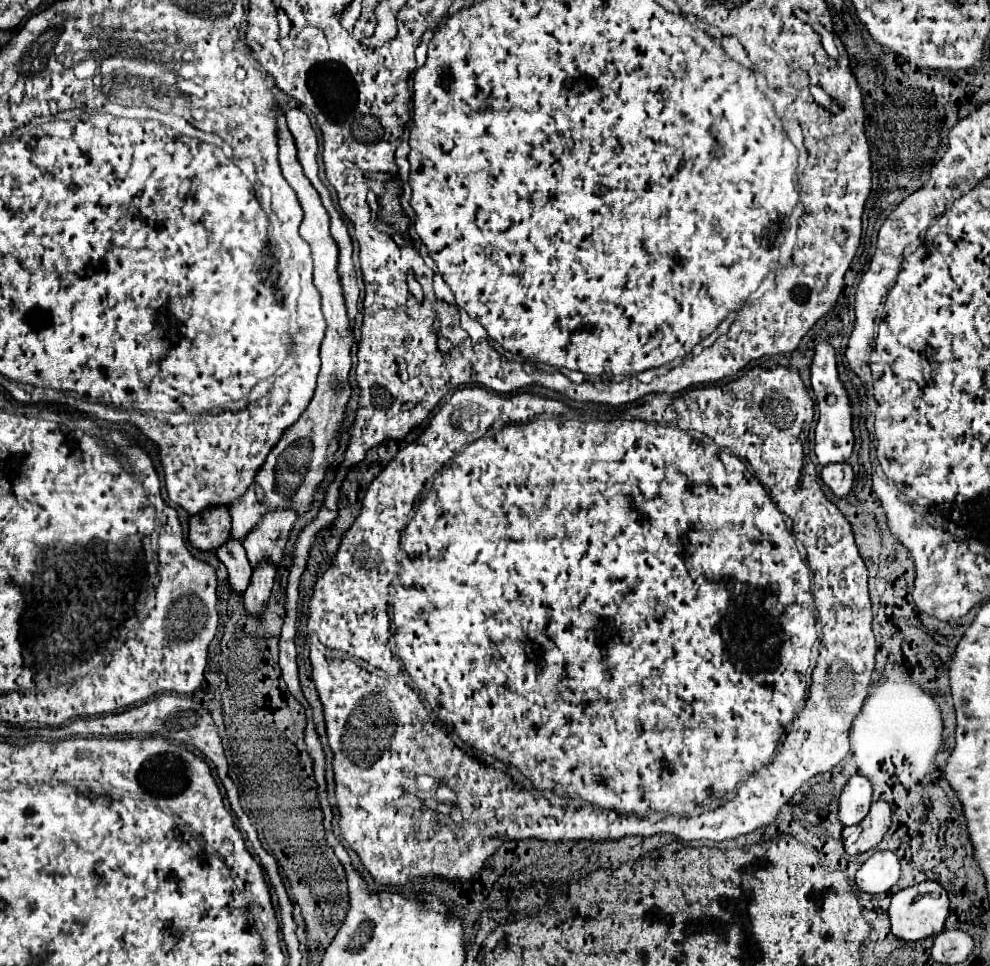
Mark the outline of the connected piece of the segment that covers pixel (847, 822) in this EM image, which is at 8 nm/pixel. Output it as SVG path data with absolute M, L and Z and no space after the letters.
M852 776L842 790L838 816L844 826L852 826L862 822L872 804L872 786L864 776Z

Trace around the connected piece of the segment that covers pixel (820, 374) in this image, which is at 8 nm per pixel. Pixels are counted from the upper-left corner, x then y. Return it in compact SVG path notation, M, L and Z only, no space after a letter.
M822 342L816 346L810 374L812 374L812 390L816 394L818 408L820 408L820 420L816 424L816 456L822 466L836 464L836 462L848 462L848 458L852 456L852 448L854 448L852 406L850 406L850 396L844 390L844 384L838 376L834 348L828 342Z

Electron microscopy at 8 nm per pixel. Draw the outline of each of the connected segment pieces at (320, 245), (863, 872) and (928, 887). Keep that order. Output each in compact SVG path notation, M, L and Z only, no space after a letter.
M280 112L278 114L278 126L280 126L280 166L286 182L294 188L298 194L300 206L304 208L304 220L300 224L300 236L312 246L312 258L314 258L314 286L318 288L322 296L322 312L328 322L326 336L322 340L320 358L322 358L322 370L318 374L318 386L314 392L314 398L310 400L306 412L300 416L300 420L290 426L288 432L280 438L278 446L272 448L268 454L264 466L258 470L254 482L246 490L246 494L230 506L232 516L232 538L244 540L248 536L248 530L256 526L260 518L264 518L266 512L274 510L294 510L298 516L306 514L314 502L314 494L324 480L324 474L332 464L336 462L336 452L340 448L340 422L346 412L346 404L352 396L350 386L350 368L352 368L352 344L354 344L354 332L352 332L352 320L348 318L348 310L344 306L344 292L340 286L340 274L338 274L338 246L334 238L330 236L330 218L324 210L320 196L316 194L314 186L304 178L304 172L300 170L300 162L296 158L296 146L294 138L288 132L286 118Z
M874 852L856 874L856 886L868 894L888 892L900 878L900 860L894 852Z
M926 880L926 882L914 884L896 892L892 896L888 914L890 914L890 928L896 938L906 940L906 942L926 940L930 936L940 934L940 930L944 930L944 922L948 918L948 894L938 882Z

